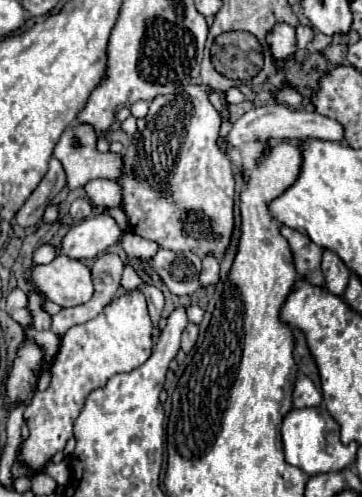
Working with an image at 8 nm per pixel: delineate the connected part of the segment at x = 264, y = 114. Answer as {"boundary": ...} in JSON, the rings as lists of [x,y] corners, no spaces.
{"boundary":[[[265,105],[265,107],[255,107],[247,111],[243,117],[239,117],[231,131],[225,137],[225,143],[229,147],[237,147],[242,152],[245,170],[249,173],[255,167],[255,161],[260,155],[258,151],[262,149],[263,141],[271,139],[289,139],[289,141],[305,141],[305,139],[321,139],[321,141],[335,141],[335,143],[345,143],[345,129],[339,121],[329,119],[325,115],[313,113],[313,111],[291,111],[283,105]]]}

